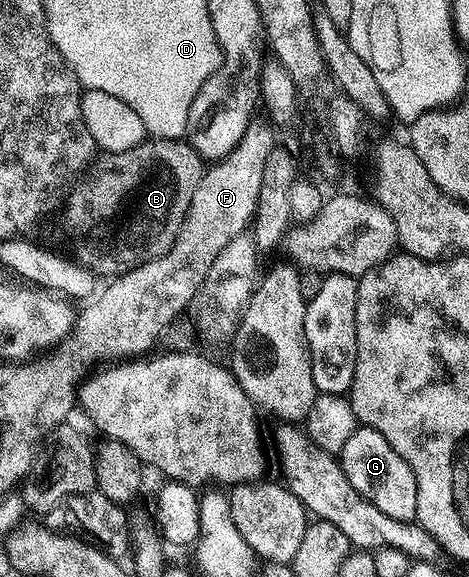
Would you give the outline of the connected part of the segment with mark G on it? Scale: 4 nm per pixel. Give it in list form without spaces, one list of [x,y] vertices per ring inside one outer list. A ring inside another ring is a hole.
[[[359,426],[357,431],[348,437],[348,445],[344,445],[340,456],[340,462],[352,489],[360,493],[380,513],[388,513],[388,517],[396,517],[396,521],[415,522],[416,513],[416,477],[412,477],[412,469],[408,469],[408,461],[376,433],[376,429]]]

